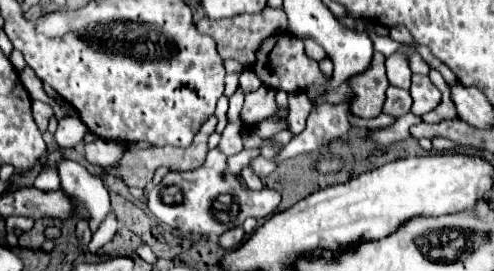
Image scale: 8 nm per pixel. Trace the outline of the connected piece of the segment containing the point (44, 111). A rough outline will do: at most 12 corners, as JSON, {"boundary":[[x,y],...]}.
{"boundary":[[33,100],[33,118],[41,132],[47,132],[55,116],[49,104]]}

